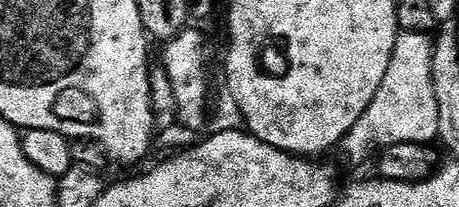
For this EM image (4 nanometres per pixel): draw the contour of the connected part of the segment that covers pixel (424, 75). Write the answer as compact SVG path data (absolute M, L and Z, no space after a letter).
M399 32L386 77L362 117L343 139L340 149L352 163L364 162L368 154L398 144L435 142L438 138L438 103L434 96L431 38L424 34Z

